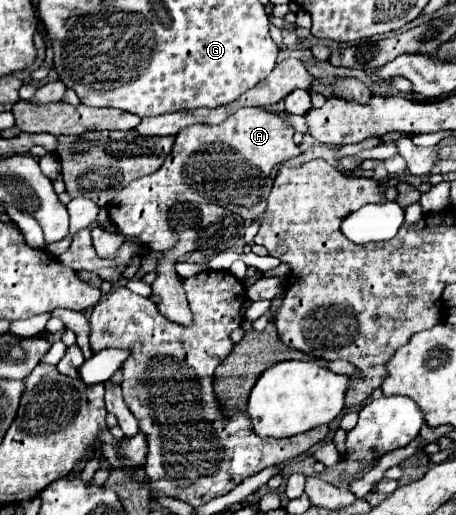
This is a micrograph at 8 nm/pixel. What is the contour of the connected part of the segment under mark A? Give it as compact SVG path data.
M260 107L238 109L218 125L188 125L176 135L172 153L156 173L132 181L114 197L108 205L110 221L128 241L164 251L178 241L166 223L166 211L176 201L218 203L242 219L256 219L266 209L272 167L300 155L292 135L294 129L288 123Z

